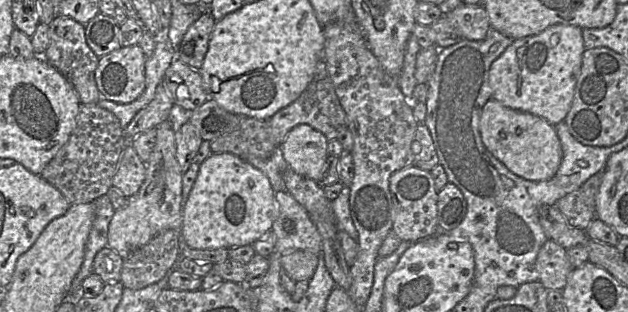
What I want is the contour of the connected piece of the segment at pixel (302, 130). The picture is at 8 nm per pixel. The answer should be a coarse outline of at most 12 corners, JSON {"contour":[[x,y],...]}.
{"contour":[[308,124],[281,145],[289,168],[319,181],[328,140]]}

